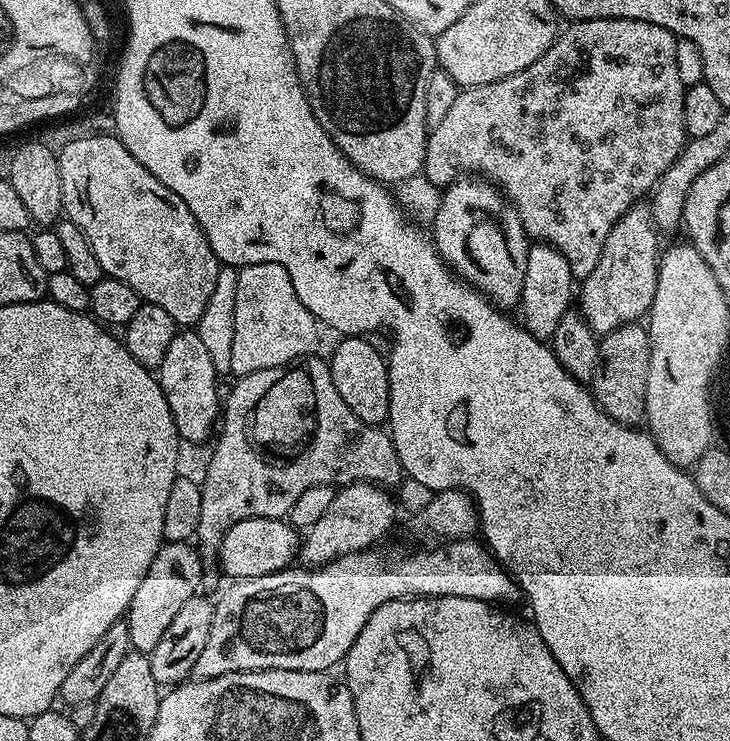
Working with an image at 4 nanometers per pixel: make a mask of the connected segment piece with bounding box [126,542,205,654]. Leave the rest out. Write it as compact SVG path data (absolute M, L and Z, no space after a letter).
M191 543L160 545L158 554L154 554L154 562L150 562L150 570L146 570L146 578L138 585L138 590L130 602L126 613L126 623L130 630L133 649L151 654L154 646L166 634L170 622L182 611L182 605L190 602L201 591L200 579L204 576L204 564L199 551Z

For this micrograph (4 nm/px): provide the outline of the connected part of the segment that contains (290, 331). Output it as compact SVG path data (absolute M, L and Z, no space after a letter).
M278 262L245 264L237 274L234 295L234 340L231 347L231 375L239 378L254 370L270 370L315 353L321 325L316 316L302 306L286 274L286 266Z

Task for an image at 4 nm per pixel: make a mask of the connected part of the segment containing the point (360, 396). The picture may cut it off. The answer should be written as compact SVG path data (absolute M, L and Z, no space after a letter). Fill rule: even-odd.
M362 336L343 337L330 355L328 369L334 378L334 390L342 394L342 402L346 402L362 422L380 426L387 421L390 410L388 361L385 353L379 352L370 341Z

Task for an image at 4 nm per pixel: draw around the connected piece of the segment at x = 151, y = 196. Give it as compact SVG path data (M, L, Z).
M89 134L80 136L77 140L72 140L59 149L58 159L60 173L62 174L64 212L67 219L74 221L82 230L82 234L86 234L86 238L90 242L90 250L94 250L94 255L98 258L105 277L118 282L126 282L126 286L130 286L140 295L141 301L154 306L162 306L162 310L166 310L166 314L170 314L170 318L174 318L177 325L196 326L202 318L206 304L210 302L210 296L214 293L214 286L218 281L218 274L222 267L220 259L214 254L210 242L204 236L204 231L201 230L200 224L194 218L194 214L190 214L190 206L186 206L186 202L182 202L182 198L178 198L178 194L174 194L174 190L162 186L162 182L158 182L158 178L154 178L154 174L150 174L150 170L146 170L146 166L142 166L142 162L138 162L138 158L134 158L134 154L130 154L128 147L120 141L119 135L111 135L95 136L95 134Z

